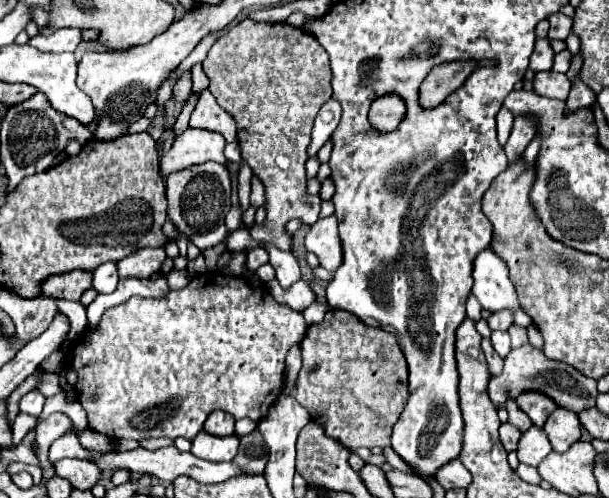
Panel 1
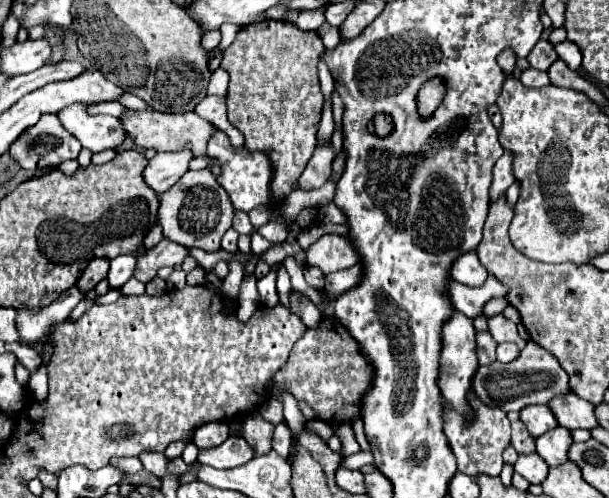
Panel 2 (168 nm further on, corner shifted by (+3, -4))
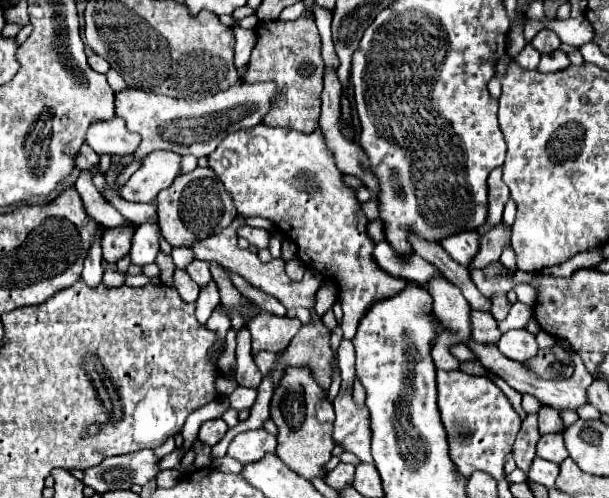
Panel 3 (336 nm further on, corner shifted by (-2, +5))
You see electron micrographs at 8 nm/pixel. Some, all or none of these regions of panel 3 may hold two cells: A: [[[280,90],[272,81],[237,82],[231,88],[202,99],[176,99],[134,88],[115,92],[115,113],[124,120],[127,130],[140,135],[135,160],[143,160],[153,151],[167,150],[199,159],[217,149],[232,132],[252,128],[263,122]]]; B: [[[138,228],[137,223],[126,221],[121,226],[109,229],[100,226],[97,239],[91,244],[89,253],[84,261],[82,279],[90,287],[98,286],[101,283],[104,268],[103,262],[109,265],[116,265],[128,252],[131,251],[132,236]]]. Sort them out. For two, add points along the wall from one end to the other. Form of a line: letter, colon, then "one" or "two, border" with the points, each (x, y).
A: one
B: two, border (106, 229), (100, 237), (101, 254), (104, 261)

